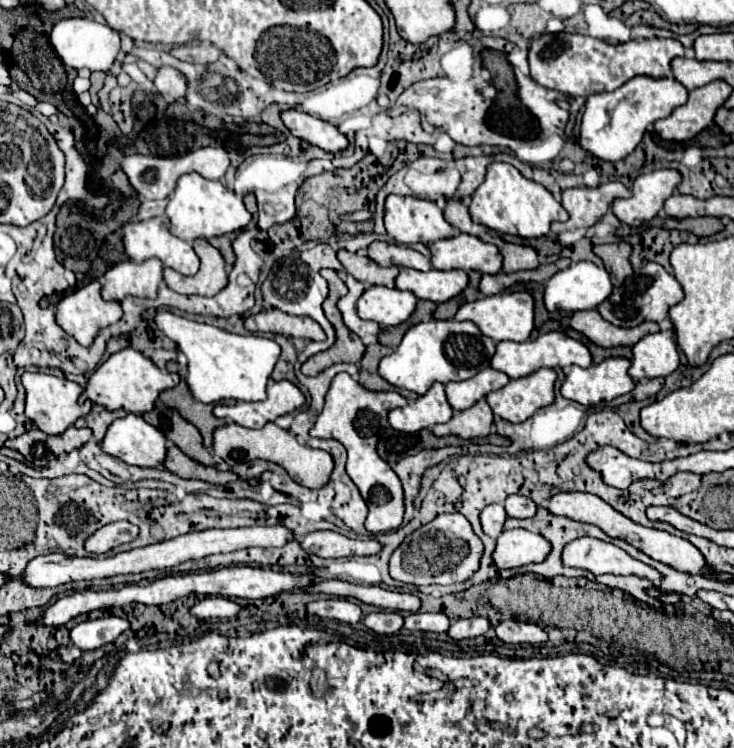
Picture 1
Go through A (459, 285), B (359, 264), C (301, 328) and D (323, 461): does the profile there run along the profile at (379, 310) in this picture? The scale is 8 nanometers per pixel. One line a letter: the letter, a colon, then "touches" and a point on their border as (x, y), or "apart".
A: touches (408, 291)
B: touches (382, 285)
C: apart
D: apart

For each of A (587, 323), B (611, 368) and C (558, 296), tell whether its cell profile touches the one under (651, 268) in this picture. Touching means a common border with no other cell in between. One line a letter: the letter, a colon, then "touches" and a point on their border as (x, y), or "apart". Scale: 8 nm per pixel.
A: touches (619, 325)
B: apart
C: touches (605, 299)

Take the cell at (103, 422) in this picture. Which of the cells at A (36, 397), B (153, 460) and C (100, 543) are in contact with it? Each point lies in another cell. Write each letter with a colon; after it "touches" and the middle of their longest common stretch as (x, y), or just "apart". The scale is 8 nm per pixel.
A: touches (89, 411)
B: touches (110, 424)
C: apart

